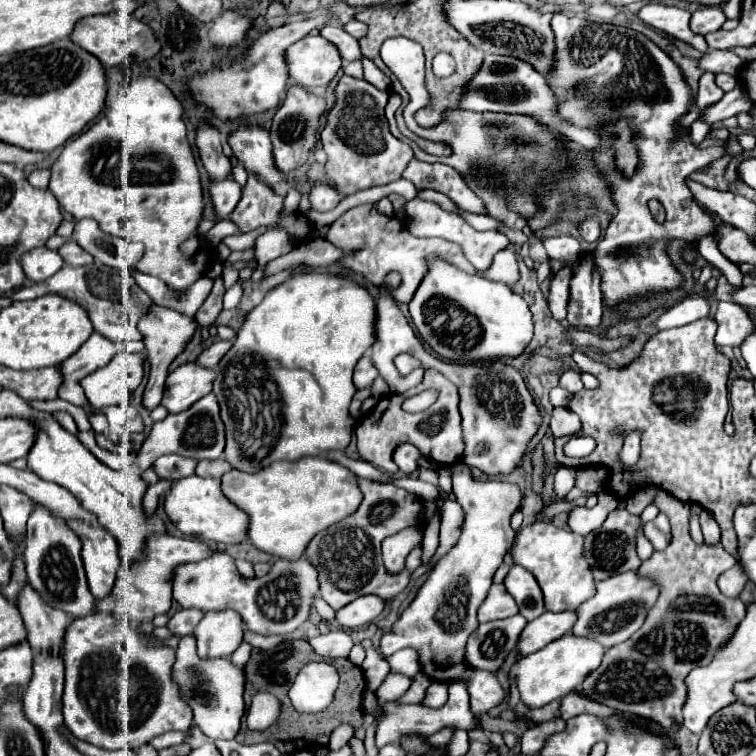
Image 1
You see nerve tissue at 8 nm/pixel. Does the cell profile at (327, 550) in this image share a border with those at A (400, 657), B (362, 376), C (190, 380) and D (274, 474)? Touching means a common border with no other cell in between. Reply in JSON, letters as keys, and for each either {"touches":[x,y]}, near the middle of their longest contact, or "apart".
{"A":"apart","B":"apart","C":"apart","D":{"touches":[342,519]}}

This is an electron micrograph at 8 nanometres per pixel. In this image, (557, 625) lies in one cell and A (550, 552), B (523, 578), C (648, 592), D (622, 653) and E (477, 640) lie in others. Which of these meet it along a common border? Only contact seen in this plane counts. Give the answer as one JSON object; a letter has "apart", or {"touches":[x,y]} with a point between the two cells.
{"A":{"touches":[560,611]},"B":{"touches":[537,616]},"C":{"touches":[574,623]},"D":"apart","E":{"touches":[520,635]}}

